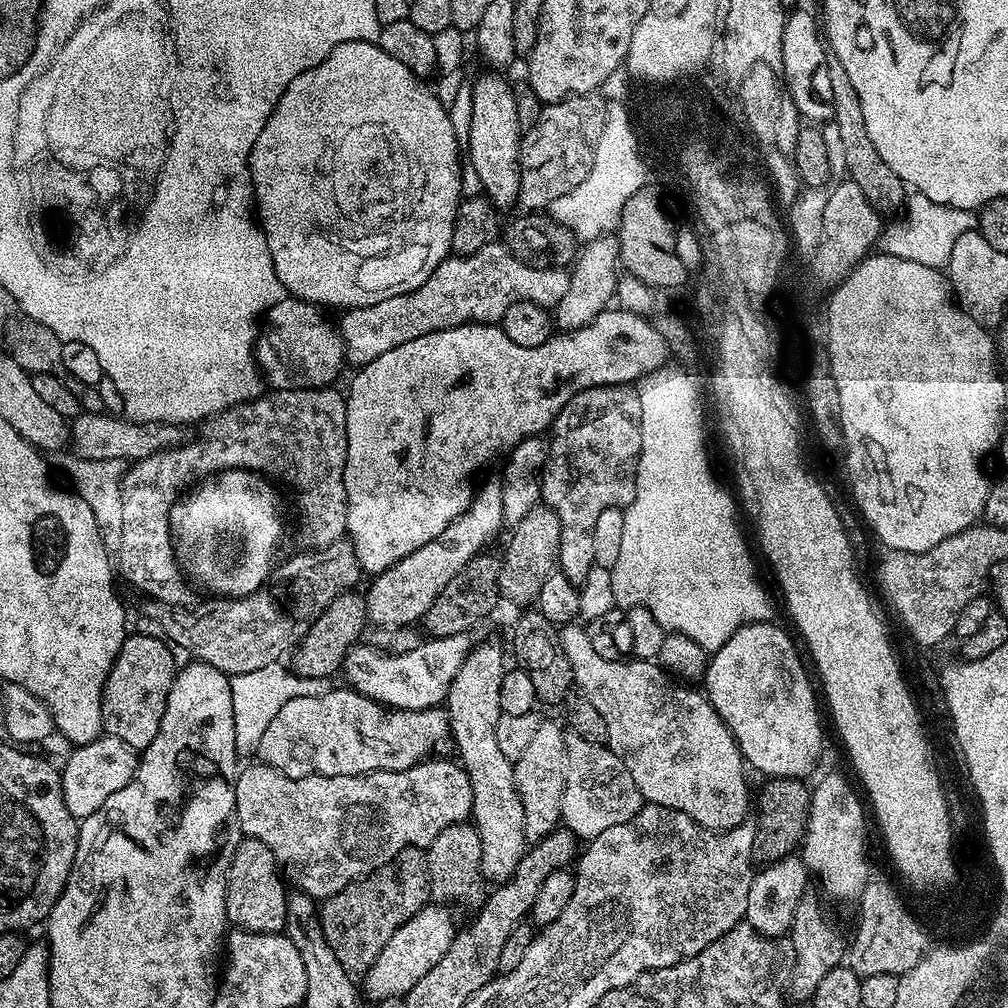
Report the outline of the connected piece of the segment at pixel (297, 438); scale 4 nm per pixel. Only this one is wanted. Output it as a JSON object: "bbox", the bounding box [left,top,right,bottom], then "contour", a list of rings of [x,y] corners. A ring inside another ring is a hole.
{"bbox":[118,387,348,604],"contour":[[[335,387],[327,388],[277,388],[267,394],[261,394],[255,400],[244,404],[235,404],[216,415],[208,417],[199,425],[200,440],[181,442],[175,448],[165,452],[155,452],[146,458],[135,461],[125,471],[121,482],[123,505],[122,539],[119,541],[118,572],[125,576],[134,587],[148,598],[155,598],[175,604],[185,603],[184,595],[188,588],[186,577],[178,563],[174,551],[174,537],[168,523],[168,514],[177,503],[179,488],[187,489],[193,482],[224,472],[228,468],[249,468],[252,472],[273,474],[275,479],[292,491],[292,500],[296,503],[296,536],[300,539],[300,548],[315,550],[325,548],[341,539],[348,531],[348,499],[344,489],[344,471],[346,470],[346,406],[347,399],[336,393]]]}

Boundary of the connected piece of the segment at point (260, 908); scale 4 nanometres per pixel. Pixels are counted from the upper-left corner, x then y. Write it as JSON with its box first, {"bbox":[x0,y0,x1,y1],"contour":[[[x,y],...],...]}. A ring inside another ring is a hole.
{"bbox":[226,839,289,932],"contour":[[[241,839],[234,850],[234,858],[228,871],[226,914],[229,925],[249,932],[285,931],[289,893],[284,892],[284,884],[280,881],[276,868],[278,869],[276,855],[274,850],[270,850],[270,846],[266,846],[266,842]]]}

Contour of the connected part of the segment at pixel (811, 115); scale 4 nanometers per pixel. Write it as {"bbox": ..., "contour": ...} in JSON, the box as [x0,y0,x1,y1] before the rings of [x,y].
{"bbox":[782,10,833,122],"contour":[[[798,10],[787,15],[783,30],[783,64],[782,71],[789,99],[795,102],[803,119],[810,122],[828,121],[833,117],[833,90],[830,85],[828,52],[822,37],[819,23],[813,16]]]}

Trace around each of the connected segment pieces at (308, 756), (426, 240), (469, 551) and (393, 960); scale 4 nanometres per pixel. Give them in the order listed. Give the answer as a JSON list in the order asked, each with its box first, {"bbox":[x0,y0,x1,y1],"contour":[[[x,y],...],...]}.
[{"bbox":[254,686,450,780],"contour":[[[336,686],[332,692],[321,694],[317,697],[292,698],[275,715],[274,720],[270,722],[270,726],[266,727],[266,732],[263,734],[261,741],[258,742],[257,748],[254,751],[255,755],[274,770],[278,770],[295,780],[306,778],[313,774],[318,776],[363,776],[370,772],[397,772],[398,770],[412,768],[415,764],[421,763],[431,753],[428,752],[431,748],[436,748],[443,740],[447,741],[449,739],[450,727],[448,725],[448,713],[443,707],[424,708],[420,712],[418,710],[393,710],[385,705],[379,704],[376,700],[366,698],[361,692],[353,692],[351,687],[343,687]]]},{"bbox":[248,40,462,310],"contour":[[[355,40],[334,46],[324,61],[298,74],[298,78],[286,86],[282,98],[278,98],[266,126],[262,126],[262,134],[258,134],[258,142],[254,142],[248,156],[248,173],[252,179],[254,212],[258,217],[260,231],[266,238],[278,282],[282,282],[289,297],[325,306],[330,310],[370,306],[374,302],[382,302],[382,298],[394,298],[394,294],[406,294],[422,286],[422,282],[434,274],[438,265],[448,259],[452,252],[452,225],[456,223],[456,211],[462,199],[462,145],[456,140],[448,116],[449,109],[444,108],[435,91],[424,84],[427,83],[406,66],[402,66],[398,58],[390,58],[390,54],[386,54],[379,43]]]},{"bbox":[363,480,502,628],"contour":[[[488,480],[475,489],[470,506],[438,538],[426,542],[426,546],[418,546],[414,554],[406,554],[406,558],[389,563],[385,572],[380,572],[372,580],[368,592],[363,593],[364,607],[369,621],[381,624],[384,628],[404,628],[407,624],[423,621],[426,610],[442,594],[442,586],[465,568],[471,560],[485,551],[484,548],[502,528],[502,492],[500,480]]]},{"bbox":[363,902,458,1002],"contour":[[[429,902],[422,910],[418,910],[418,914],[414,914],[414,918],[410,918],[410,922],[398,926],[398,930],[394,930],[394,938],[390,938],[390,942],[382,946],[382,954],[378,954],[378,958],[368,967],[368,971],[363,973],[363,995],[373,1002],[407,996],[414,982],[418,982],[418,978],[422,978],[426,970],[434,970],[434,966],[438,966],[438,961],[444,957],[446,950],[450,950],[450,942],[458,931],[458,923],[456,924],[455,918],[452,917],[452,912],[453,909],[443,902]]]}]

